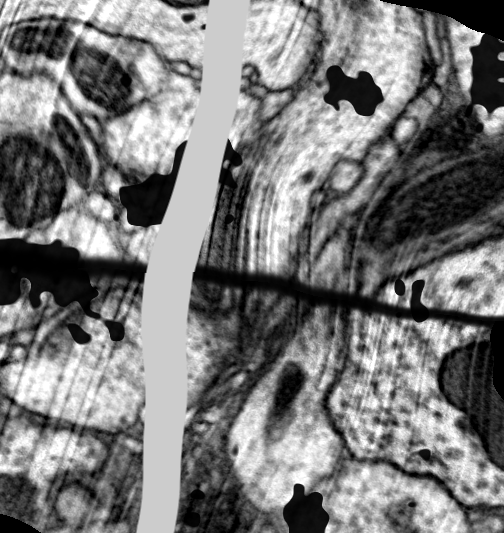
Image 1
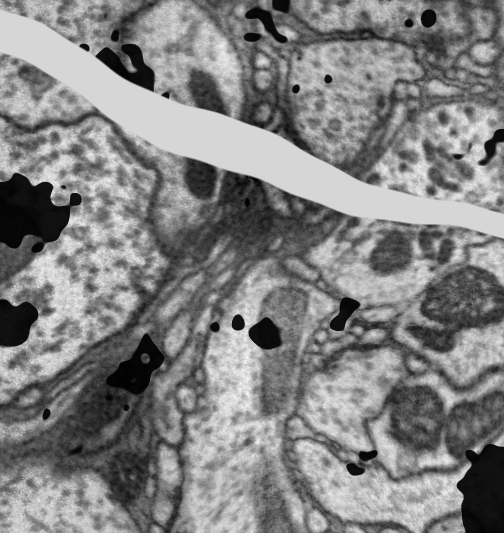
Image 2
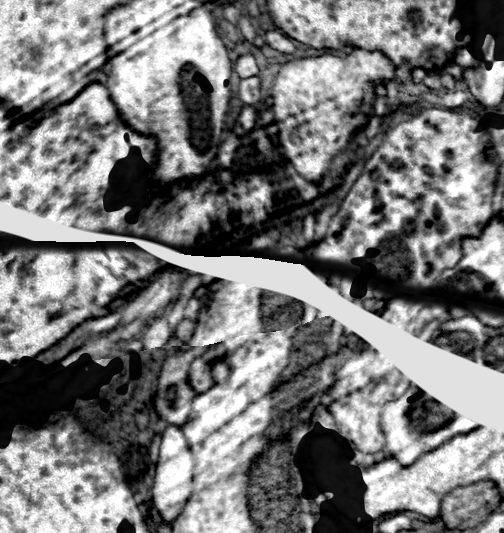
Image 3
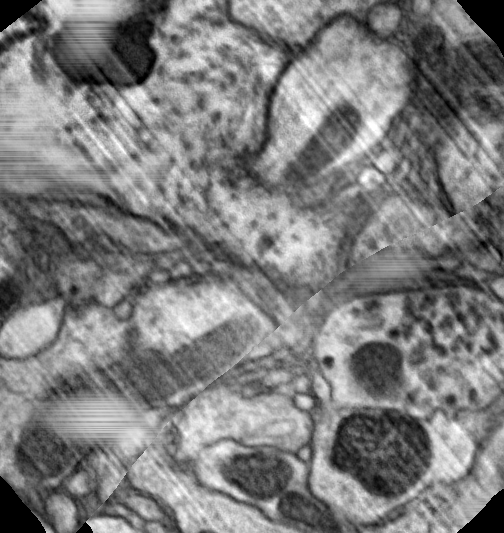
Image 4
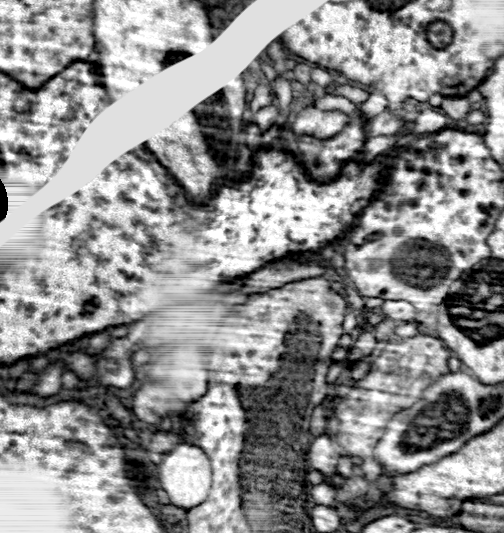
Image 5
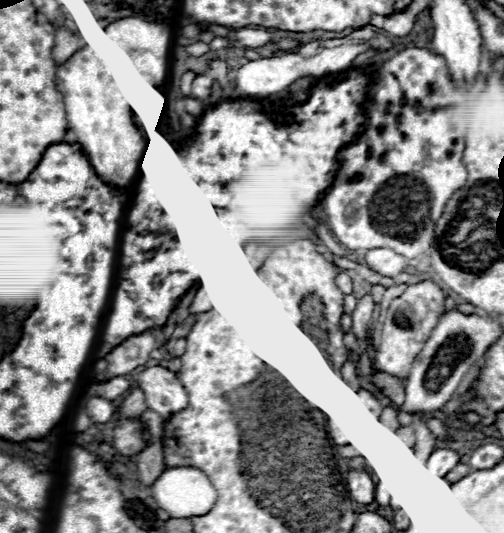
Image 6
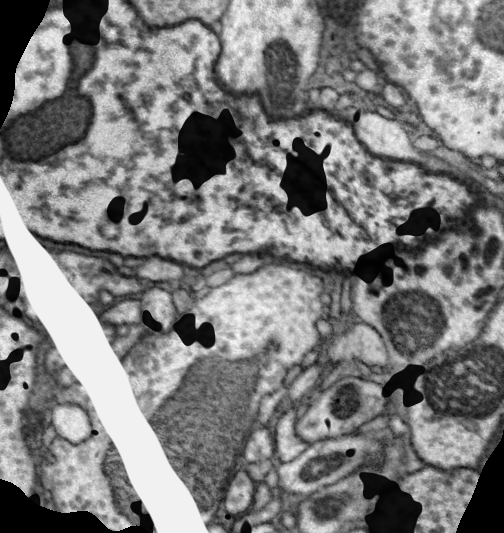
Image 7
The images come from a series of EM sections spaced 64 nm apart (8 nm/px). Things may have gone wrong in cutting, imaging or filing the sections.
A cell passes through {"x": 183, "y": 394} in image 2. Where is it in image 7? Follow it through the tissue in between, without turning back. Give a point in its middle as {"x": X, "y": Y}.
{"x": 159, "y": 312}

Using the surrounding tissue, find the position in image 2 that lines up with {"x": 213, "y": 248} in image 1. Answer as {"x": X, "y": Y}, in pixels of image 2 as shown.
{"x": 295, "y": 315}

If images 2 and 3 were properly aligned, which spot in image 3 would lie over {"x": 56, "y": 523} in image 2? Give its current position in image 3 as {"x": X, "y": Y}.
{"x": 69, "y": 517}

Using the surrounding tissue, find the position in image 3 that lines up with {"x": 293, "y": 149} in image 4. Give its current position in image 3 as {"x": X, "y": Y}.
{"x": 181, "y": 127}

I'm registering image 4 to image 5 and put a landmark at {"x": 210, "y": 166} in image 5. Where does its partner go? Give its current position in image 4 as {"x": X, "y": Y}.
{"x": 298, "y": 158}

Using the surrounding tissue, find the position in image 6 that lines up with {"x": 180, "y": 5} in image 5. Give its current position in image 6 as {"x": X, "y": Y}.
{"x": 158, "y": 42}

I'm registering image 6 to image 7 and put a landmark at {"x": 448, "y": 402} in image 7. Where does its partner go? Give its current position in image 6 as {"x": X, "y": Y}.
{"x": 481, "y": 258}

